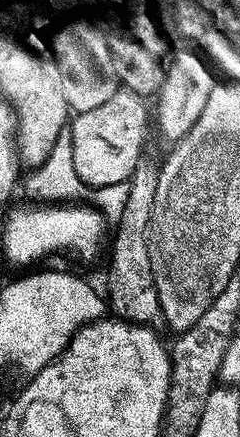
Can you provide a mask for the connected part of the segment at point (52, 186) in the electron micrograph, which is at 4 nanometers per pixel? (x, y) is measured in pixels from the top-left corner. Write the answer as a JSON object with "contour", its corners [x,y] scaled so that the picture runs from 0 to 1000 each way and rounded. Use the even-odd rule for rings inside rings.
{"contour":[[[279,291],[250,300],[250,309],[233,314],[233,330],[204,346],[200,362],[183,373],[146,380],[121,389],[117,405],[96,407],[92,430],[100,428],[104,446],[150,465],[188,467],[254,467],[308,465],[325,458],[371,465],[388,476],[404,478],[429,494],[429,503],[458,515],[479,515],[500,506],[500,494],[529,462],[538,423],[529,414],[500,419],[450,421],[446,428],[379,432],[329,403],[317,400],[317,387],[300,371],[300,323],[296,300]]]}

